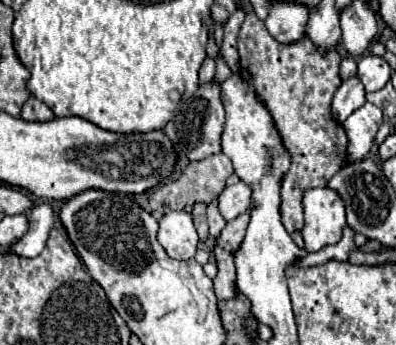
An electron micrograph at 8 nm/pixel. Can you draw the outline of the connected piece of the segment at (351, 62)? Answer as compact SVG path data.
M345 57L341 61L341 79L349 79L357 75L357 59L355 57Z

